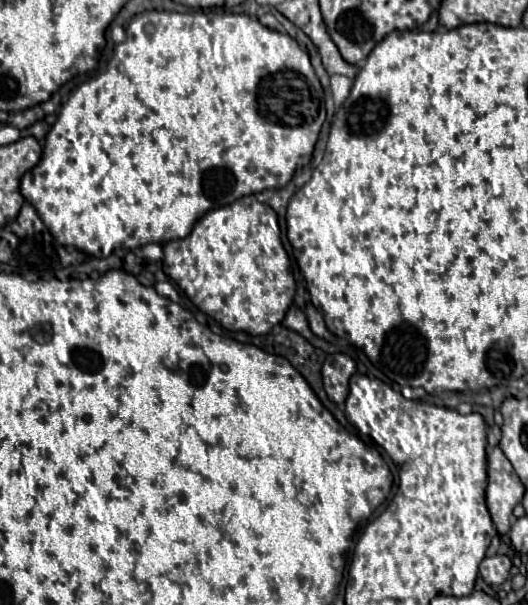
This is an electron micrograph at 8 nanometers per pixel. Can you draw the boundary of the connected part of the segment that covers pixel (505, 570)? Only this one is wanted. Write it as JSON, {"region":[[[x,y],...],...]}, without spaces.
{"region":[[[491,556],[491,558],[485,558],[481,564],[479,564],[479,574],[481,578],[491,584],[491,586],[499,586],[507,580],[509,576],[509,568],[511,568],[511,560],[507,556]]]}

